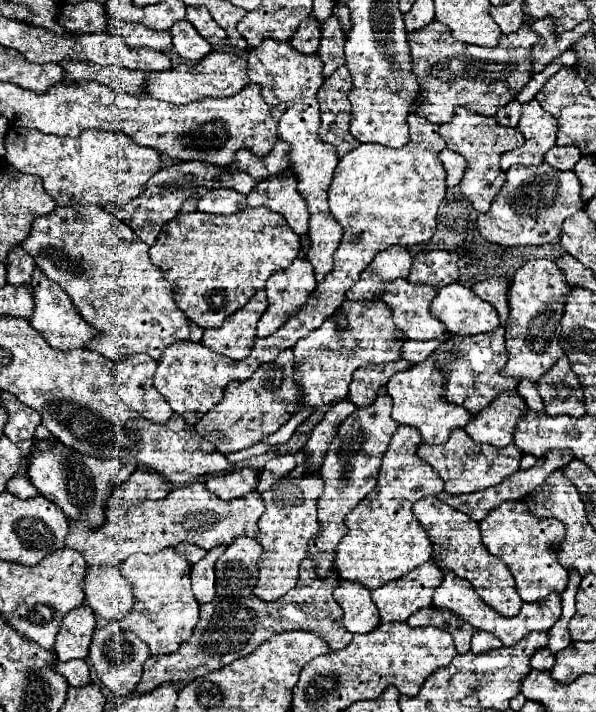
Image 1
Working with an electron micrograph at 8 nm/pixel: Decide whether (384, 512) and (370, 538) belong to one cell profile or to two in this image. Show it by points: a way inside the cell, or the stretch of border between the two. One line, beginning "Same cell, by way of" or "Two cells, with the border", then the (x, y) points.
Same cell, by way of (383, 528)

